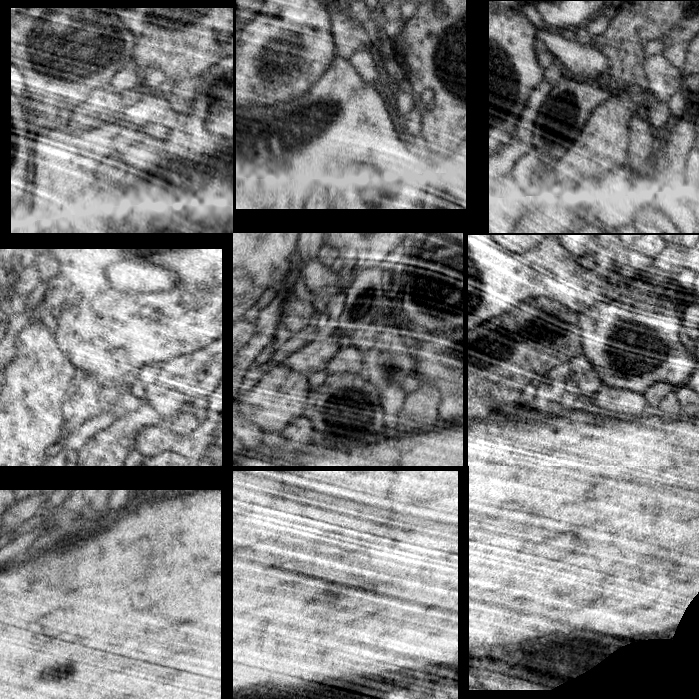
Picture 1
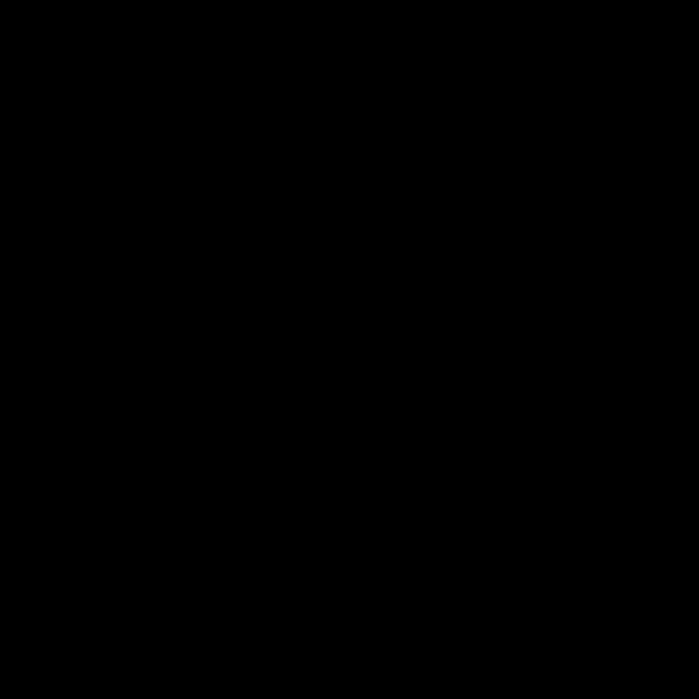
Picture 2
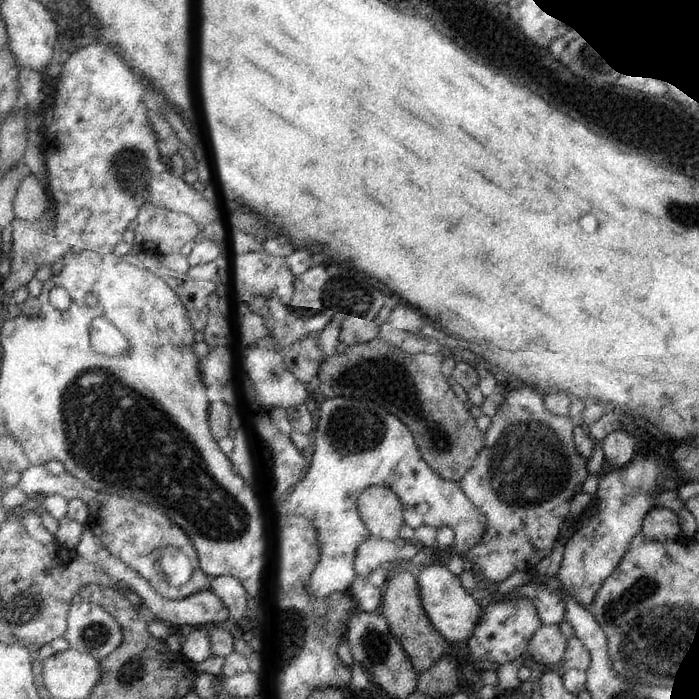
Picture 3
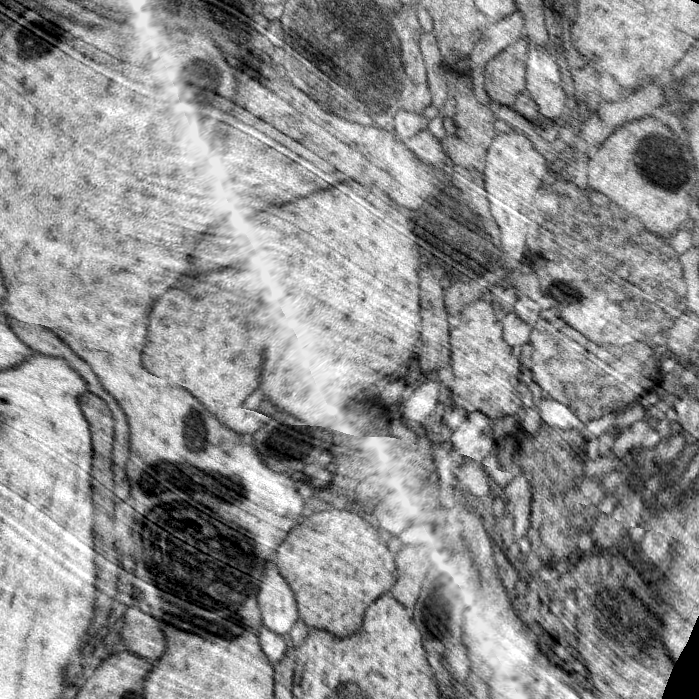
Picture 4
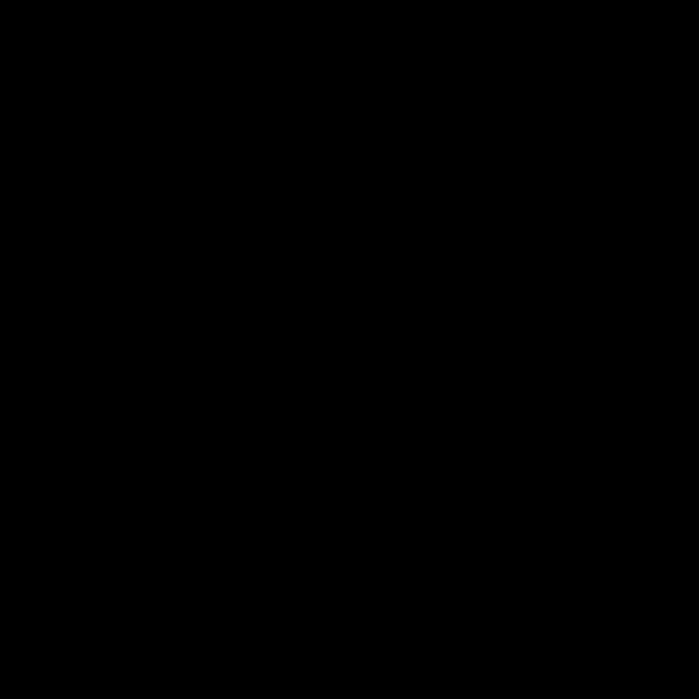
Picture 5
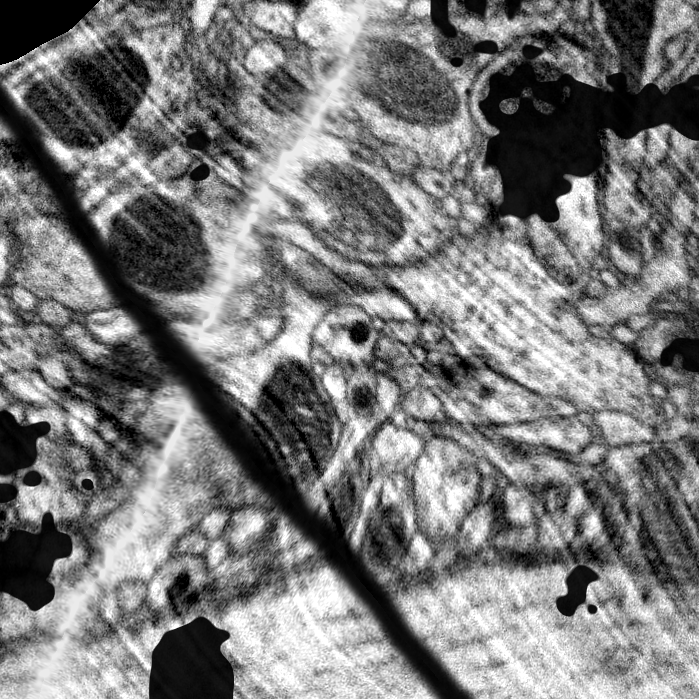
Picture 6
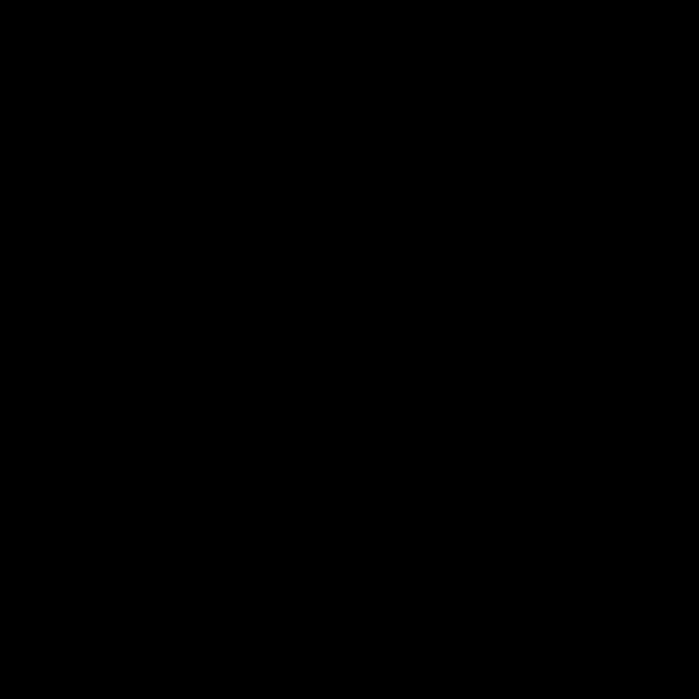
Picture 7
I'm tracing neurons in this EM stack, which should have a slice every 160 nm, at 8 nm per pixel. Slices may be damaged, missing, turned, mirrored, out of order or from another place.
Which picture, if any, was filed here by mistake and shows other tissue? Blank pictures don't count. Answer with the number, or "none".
4

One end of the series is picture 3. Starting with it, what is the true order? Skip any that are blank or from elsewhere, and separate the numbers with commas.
3, 1, 6

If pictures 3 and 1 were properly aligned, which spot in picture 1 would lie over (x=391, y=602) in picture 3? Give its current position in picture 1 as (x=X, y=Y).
(x=557, y=172)

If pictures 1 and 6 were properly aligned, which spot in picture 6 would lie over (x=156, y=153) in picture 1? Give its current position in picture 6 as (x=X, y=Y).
(x=490, y=225)

